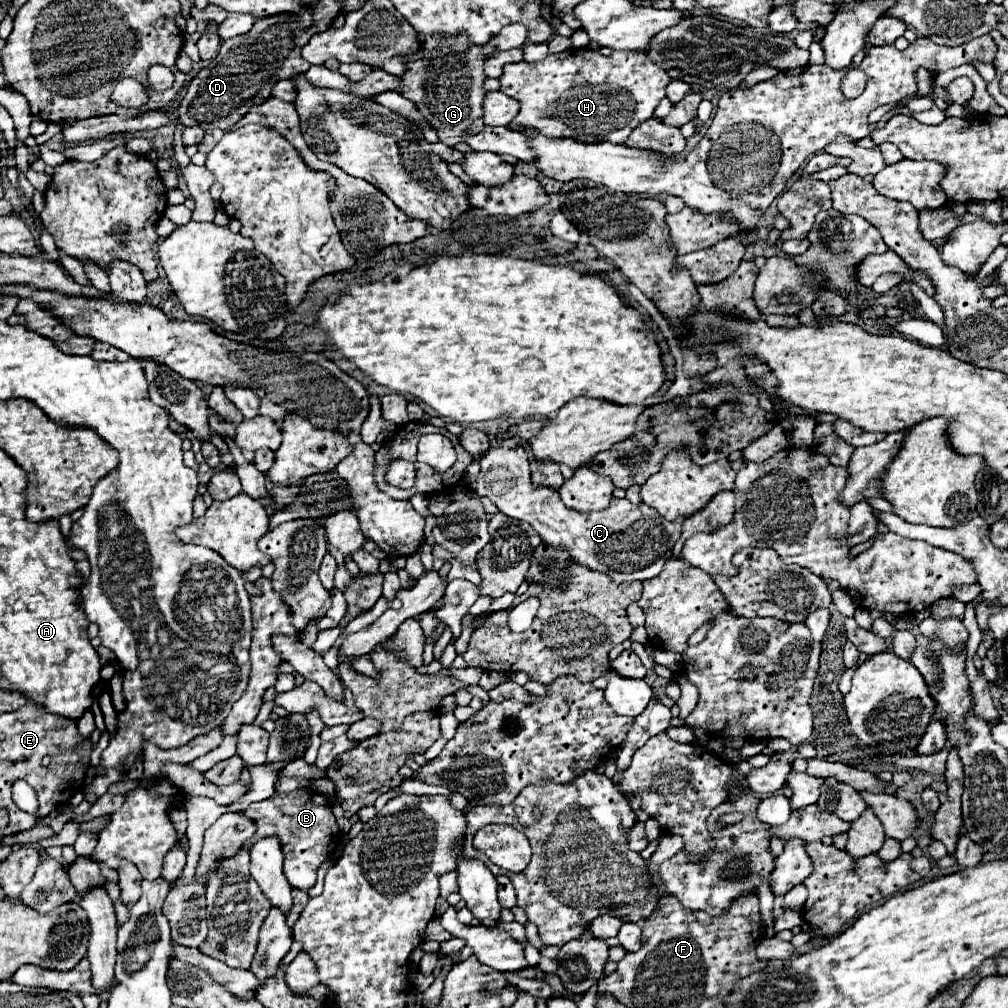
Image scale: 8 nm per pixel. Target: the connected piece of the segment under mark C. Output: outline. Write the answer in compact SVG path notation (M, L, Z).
M511 438L487 448L479 456L479 464L481 474L475 482L479 496L491 498L505 516L529 522L545 542L551 546L561 546L579 564L603 572L615 582L643 582L655 578L663 570L667 558L671 558L671 550L681 536L685 518L669 522L655 514L655 510L651 510L647 504L631 504L627 498L613 498L607 510L587 514L579 514L577 510L563 506L557 492L533 486L529 456L523 444Z

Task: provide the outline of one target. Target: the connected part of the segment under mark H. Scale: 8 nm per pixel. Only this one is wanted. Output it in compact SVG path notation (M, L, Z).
M569 48L569 50L559 52L559 54L549 54L545 60L539 60L539 62L525 62L523 60L523 62L517 62L517 64L507 64L503 76L499 78L499 82L501 82L501 92L511 96L511 98L515 98L519 102L519 114L515 116L515 120L511 124L507 124L509 130L521 132L521 130L529 128L529 130L535 130L535 132L539 132L539 134L543 134L547 138L575 138L577 142L615 142L615 144L623 144L629 138L633 128L637 128L641 122L645 122L645 120L649 120L653 116L657 104L665 98L665 88L671 82L671 78L669 78L669 74L663 68L653 64L647 58L647 54L643 54L643 52L631 54L627 50L621 50L621 52L611 52L611 56L603 56L601 52L595 52L595 50Z

